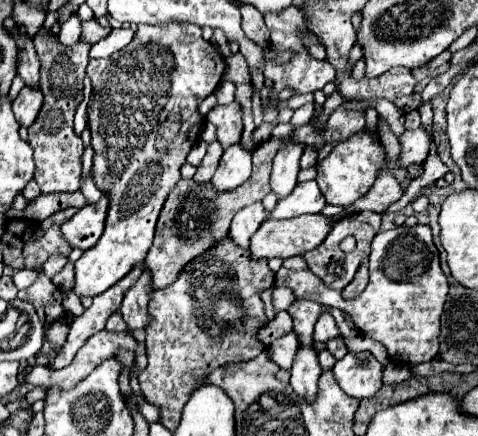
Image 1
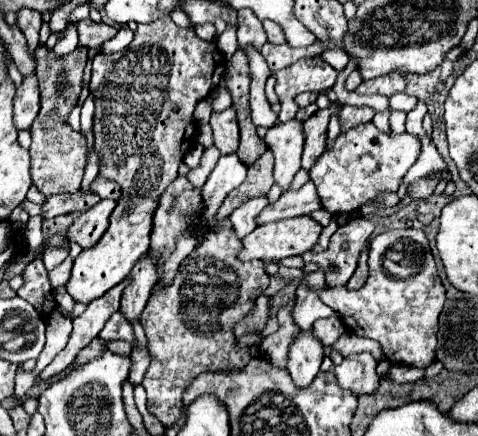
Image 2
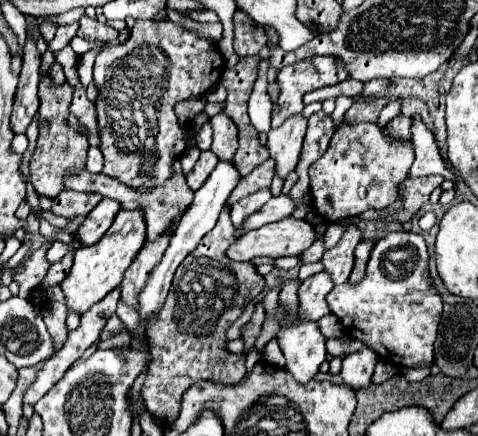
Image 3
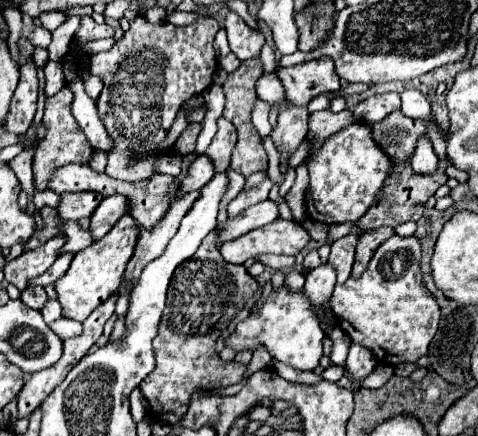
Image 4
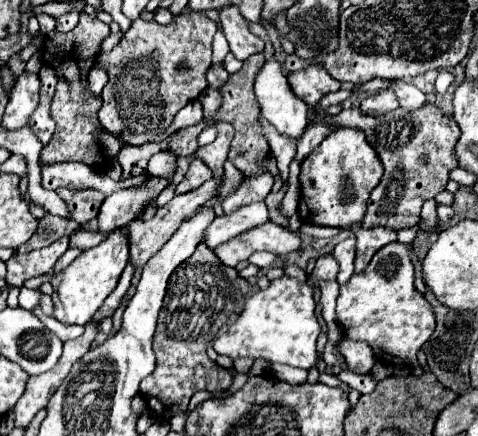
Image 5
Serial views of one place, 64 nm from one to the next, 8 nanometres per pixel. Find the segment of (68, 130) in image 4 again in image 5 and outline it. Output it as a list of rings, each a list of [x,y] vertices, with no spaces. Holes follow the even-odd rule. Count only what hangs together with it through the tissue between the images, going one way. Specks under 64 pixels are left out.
[[[86,12],[80,14],[78,26],[60,36],[58,32],[52,32],[46,40],[44,48],[44,62],[56,68],[56,74],[60,76],[60,84],[56,86],[56,94],[52,98],[50,116],[56,122],[56,130],[52,140],[42,148],[40,152],[40,164],[54,164],[54,162],[70,162],[78,160],[88,164],[90,168],[102,170],[102,166],[108,164],[108,158],[104,156],[102,148],[98,146],[98,138],[94,136],[94,128],[100,128],[97,113],[102,106],[101,96],[94,96],[87,89],[87,78],[93,66],[96,54],[100,52],[100,42],[110,34],[110,26],[94,20]]]

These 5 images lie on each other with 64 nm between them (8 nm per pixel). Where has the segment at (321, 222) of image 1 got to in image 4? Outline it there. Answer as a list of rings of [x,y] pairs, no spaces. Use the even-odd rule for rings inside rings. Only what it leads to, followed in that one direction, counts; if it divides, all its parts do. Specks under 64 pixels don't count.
[[[274,220],[264,228],[256,228],[232,242],[222,244],[224,260],[232,264],[244,264],[260,254],[286,254],[296,256],[310,242],[310,234],[300,222],[294,220]]]

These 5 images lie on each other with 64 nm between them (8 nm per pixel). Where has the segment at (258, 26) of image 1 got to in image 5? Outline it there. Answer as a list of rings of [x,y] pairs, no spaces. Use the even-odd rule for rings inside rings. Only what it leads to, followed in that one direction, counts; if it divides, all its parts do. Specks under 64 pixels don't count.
[[[224,8],[220,10],[220,26],[224,30],[224,36],[230,44],[230,52],[238,60],[246,60],[252,54],[258,54],[264,50],[264,40],[254,36],[248,30],[248,22],[240,14],[238,8]]]

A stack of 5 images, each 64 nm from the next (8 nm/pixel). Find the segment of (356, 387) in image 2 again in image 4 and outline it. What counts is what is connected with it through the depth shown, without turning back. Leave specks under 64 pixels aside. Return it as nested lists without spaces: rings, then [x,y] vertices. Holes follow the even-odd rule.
[[[352,344],[348,358],[346,358],[346,376],[350,380],[354,380],[354,384],[360,384],[376,366],[376,358],[374,354],[360,346],[360,344]]]

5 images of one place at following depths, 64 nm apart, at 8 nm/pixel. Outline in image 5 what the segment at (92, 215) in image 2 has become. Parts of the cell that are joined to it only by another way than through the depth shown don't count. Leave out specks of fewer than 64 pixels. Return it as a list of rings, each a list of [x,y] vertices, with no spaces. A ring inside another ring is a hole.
[[[152,178],[146,186],[126,188],[126,190],[120,190],[120,192],[114,192],[112,196],[108,196],[102,202],[100,212],[96,216],[98,232],[108,234],[108,232],[132,222],[140,214],[140,208],[144,208],[144,204],[148,204],[148,200],[154,200],[154,196],[160,194],[166,186],[168,186],[166,178]]]

